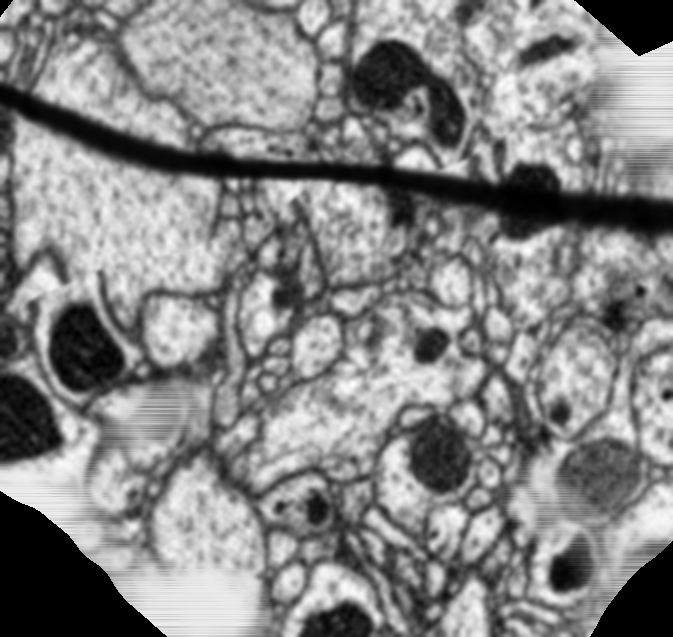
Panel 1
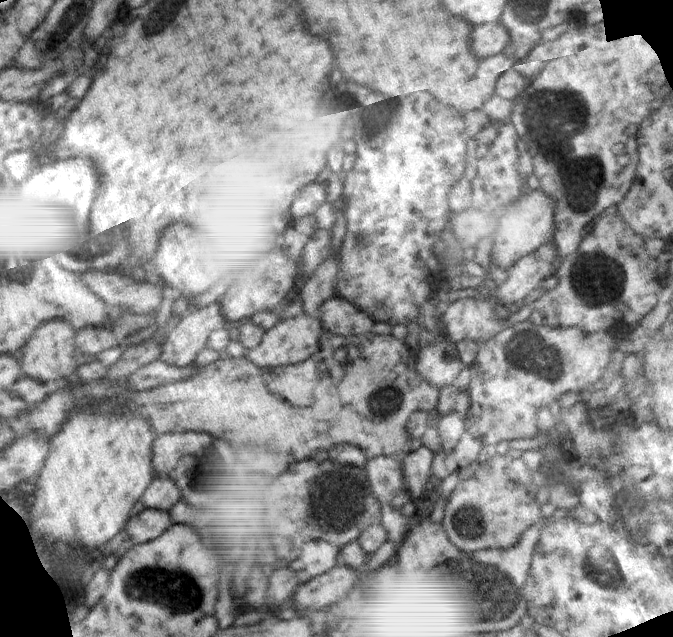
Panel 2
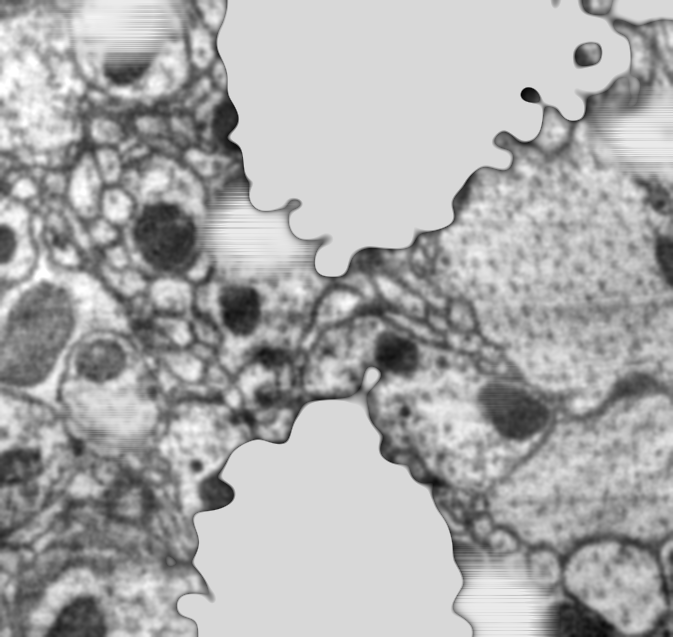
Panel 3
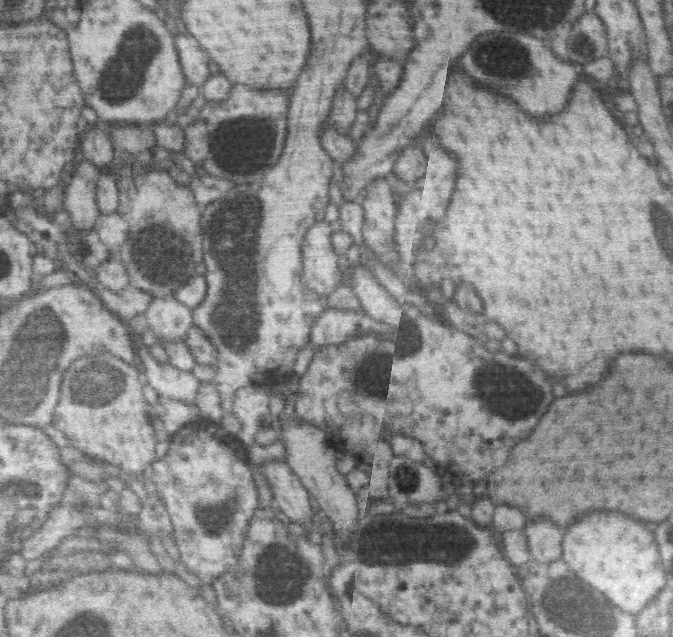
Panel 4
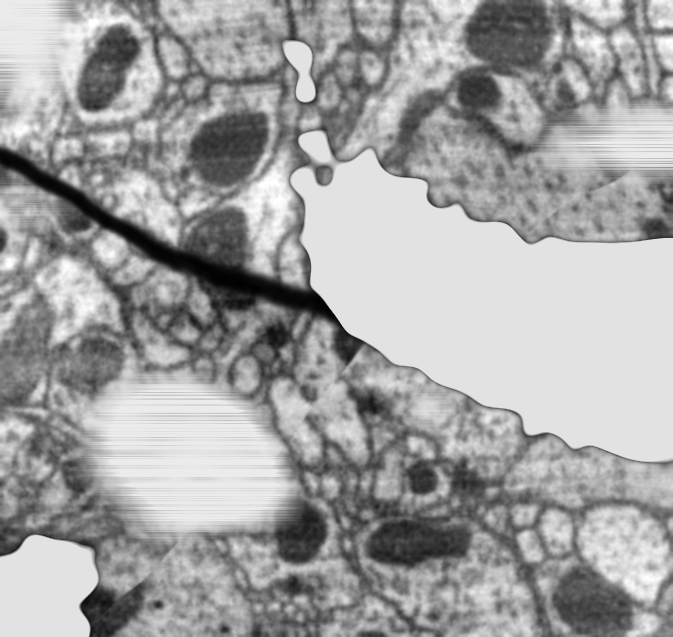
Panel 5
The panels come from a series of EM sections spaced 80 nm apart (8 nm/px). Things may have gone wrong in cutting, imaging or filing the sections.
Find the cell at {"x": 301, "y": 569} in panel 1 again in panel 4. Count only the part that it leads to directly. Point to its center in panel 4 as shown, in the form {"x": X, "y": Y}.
{"x": 195, "y": 61}

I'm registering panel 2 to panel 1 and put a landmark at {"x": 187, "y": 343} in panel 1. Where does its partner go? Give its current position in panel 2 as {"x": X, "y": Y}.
{"x": 181, "y": 269}

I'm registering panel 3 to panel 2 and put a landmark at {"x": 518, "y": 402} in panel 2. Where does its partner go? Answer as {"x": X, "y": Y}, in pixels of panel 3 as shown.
{"x": 197, "y": 443}

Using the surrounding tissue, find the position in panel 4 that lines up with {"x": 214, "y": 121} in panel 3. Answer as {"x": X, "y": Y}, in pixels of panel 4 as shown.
{"x": 211, "y": 143}

